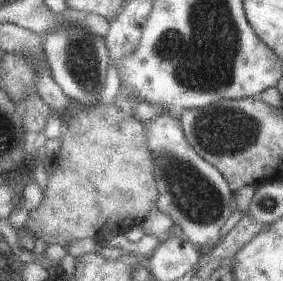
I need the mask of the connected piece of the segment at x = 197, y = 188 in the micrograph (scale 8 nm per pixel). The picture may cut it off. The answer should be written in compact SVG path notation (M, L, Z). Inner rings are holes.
M172 113L159 114L150 120L144 121L145 145L151 152L153 162L153 175L157 184L158 198L156 208L164 214L168 214L174 225L181 228L181 238L190 241L203 250L210 250L222 238L220 230L226 224L234 210L231 202L233 193L220 171L206 162L188 142L180 121Z

